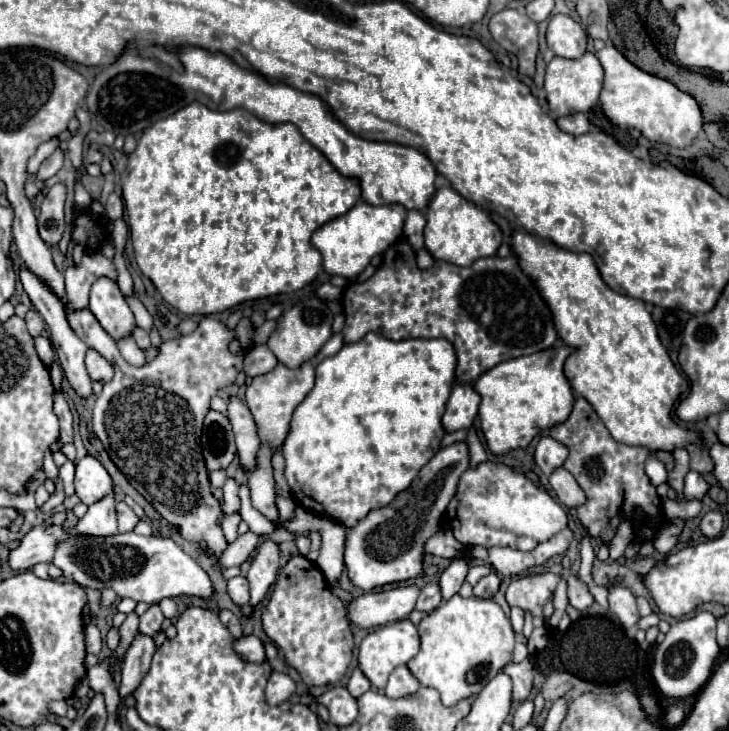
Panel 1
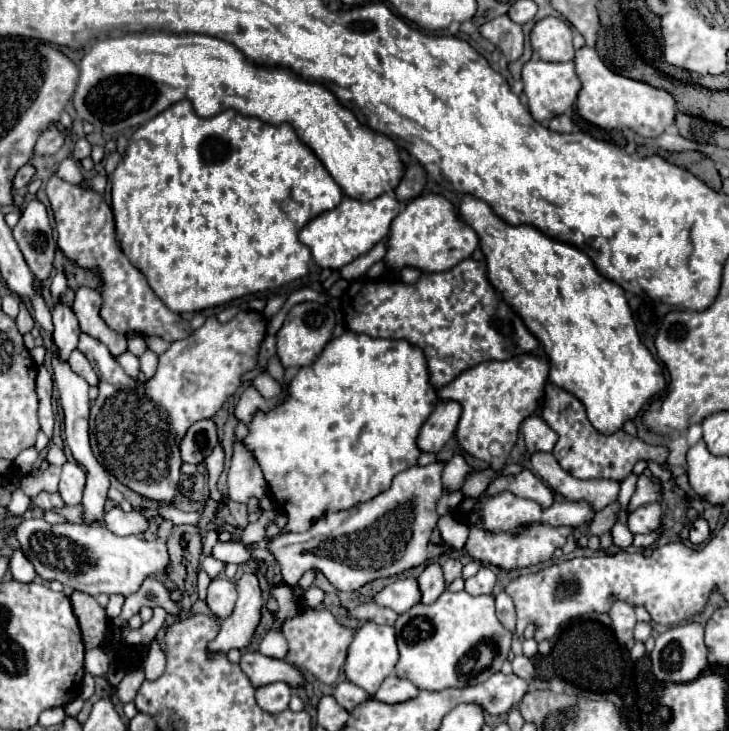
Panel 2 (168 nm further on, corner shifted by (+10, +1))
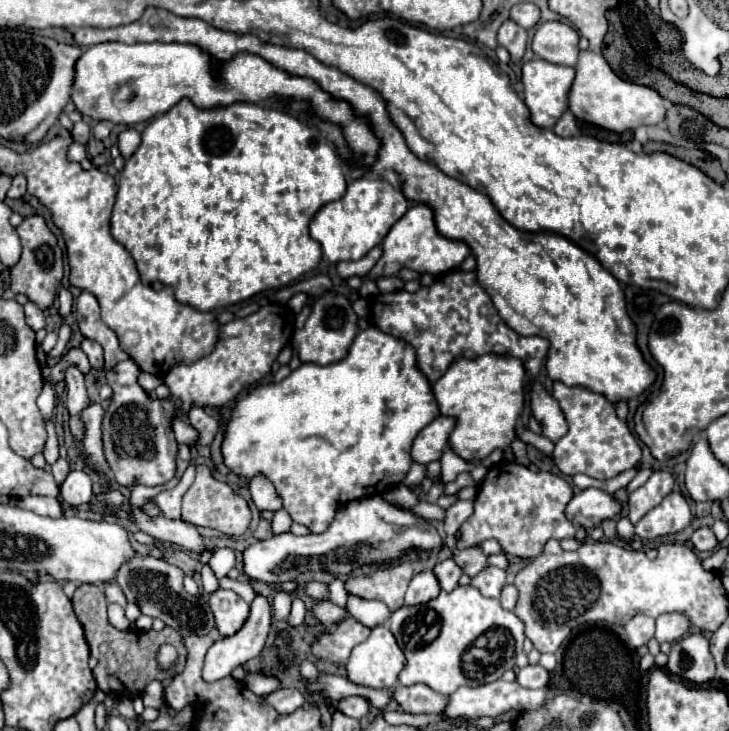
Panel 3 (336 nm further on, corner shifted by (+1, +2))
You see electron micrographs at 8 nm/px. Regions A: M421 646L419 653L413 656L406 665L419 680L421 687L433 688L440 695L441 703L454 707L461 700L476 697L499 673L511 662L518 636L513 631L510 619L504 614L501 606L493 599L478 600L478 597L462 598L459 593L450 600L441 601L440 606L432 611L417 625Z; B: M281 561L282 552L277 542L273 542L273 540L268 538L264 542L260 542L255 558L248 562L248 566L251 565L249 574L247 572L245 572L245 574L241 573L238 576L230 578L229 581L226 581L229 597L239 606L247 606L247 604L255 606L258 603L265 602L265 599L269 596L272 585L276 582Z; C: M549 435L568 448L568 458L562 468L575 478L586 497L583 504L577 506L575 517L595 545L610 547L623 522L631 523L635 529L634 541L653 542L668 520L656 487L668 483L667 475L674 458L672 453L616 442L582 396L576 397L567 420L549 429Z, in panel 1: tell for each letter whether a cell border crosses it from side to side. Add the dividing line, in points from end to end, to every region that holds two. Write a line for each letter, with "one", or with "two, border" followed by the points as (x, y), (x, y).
A: one
B: two, border (245, 574), (244, 576), (249, 584), (250, 603)
C: two, border (669, 468), (654, 455), (649, 454), (646, 457), (644, 460), (644, 471), (655, 487)

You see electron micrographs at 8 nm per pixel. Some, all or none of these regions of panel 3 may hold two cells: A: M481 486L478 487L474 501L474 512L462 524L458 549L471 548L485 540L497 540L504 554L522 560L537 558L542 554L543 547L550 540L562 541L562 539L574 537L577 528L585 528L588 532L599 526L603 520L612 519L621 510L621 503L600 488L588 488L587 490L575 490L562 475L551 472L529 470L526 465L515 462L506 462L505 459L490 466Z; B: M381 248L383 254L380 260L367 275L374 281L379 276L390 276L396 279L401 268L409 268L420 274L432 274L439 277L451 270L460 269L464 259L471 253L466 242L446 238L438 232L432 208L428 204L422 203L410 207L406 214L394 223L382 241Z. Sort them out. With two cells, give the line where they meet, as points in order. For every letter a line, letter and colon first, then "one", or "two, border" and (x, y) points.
A: two, border (576, 490), (564, 509), (565, 517), (576, 528)
B: one

